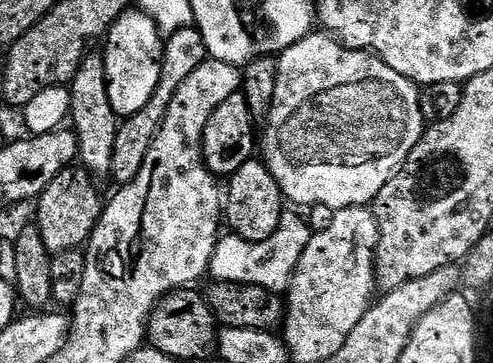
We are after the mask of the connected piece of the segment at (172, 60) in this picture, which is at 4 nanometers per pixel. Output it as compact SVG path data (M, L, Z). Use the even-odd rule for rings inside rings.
M193 26L188 29L180 29L167 37L162 51L159 84L151 100L140 113L125 119L118 130L115 150L113 152L111 173L113 180L115 179L120 183L118 185L133 185L143 166L145 154L147 154L147 150L149 150L151 143L163 124L167 110L170 104L172 104L176 92L178 92L180 86L184 84L186 78L188 78L200 64L206 61L206 59L209 59L207 45L204 44L204 38L202 34L199 33L197 27ZM186 34L194 34L194 36L186 36Z

